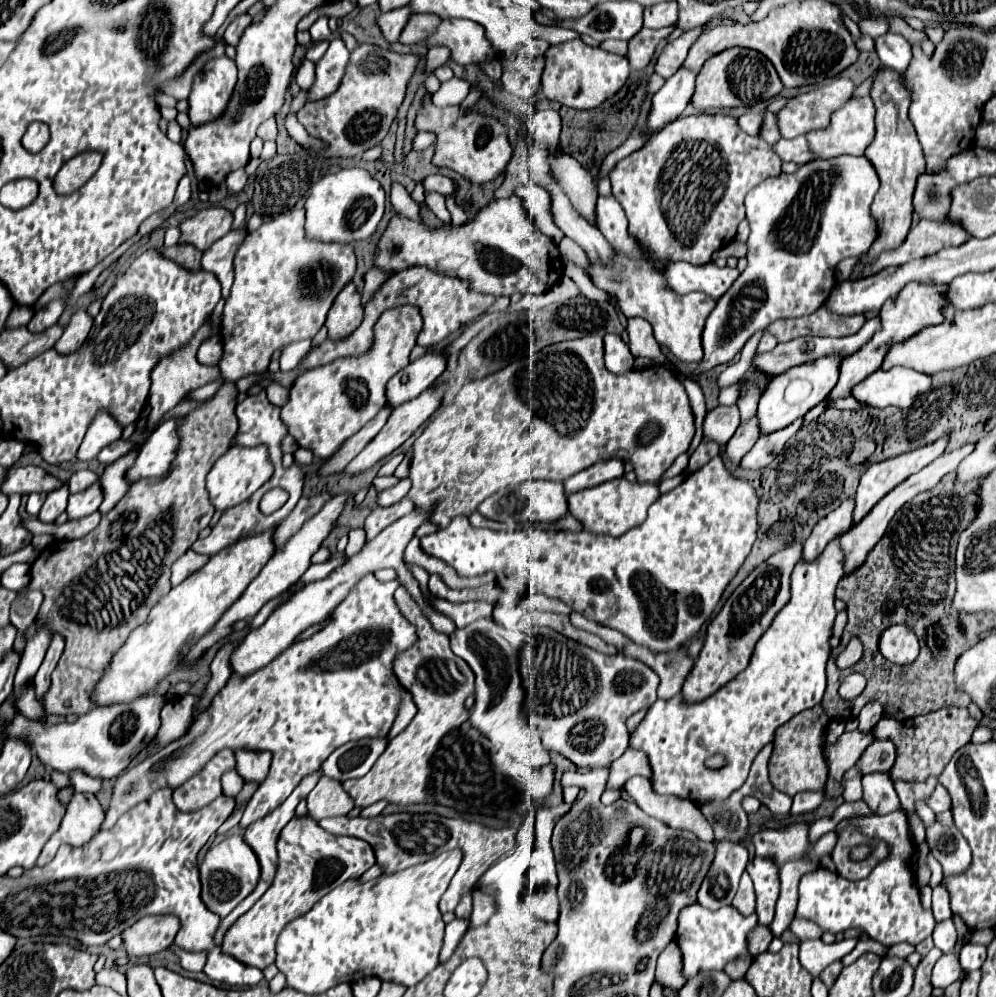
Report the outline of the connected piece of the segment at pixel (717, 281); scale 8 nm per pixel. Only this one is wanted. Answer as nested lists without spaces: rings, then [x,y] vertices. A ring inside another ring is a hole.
[[[674,260],[662,262],[660,272],[674,292],[690,294],[698,290],[714,300],[718,300],[740,274],[736,268],[728,268],[728,266],[718,268],[714,262],[696,266],[696,264],[674,262]]]

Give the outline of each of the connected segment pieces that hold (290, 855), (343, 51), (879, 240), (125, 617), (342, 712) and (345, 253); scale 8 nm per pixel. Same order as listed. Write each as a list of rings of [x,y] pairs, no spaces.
[[[308,814],[294,816],[280,832],[278,858],[280,864],[272,886],[248,912],[244,912],[244,916],[240,916],[240,920],[236,920],[236,924],[232,924],[232,928],[228,928],[222,942],[224,952],[260,970],[274,962],[278,934],[290,920],[306,914],[330,890],[350,878],[360,878],[370,866],[376,864],[372,846],[368,842],[352,836],[328,834]]]
[[[334,38],[324,58],[316,62],[316,82],[308,90],[308,100],[320,100],[332,94],[344,76],[348,60],[350,60],[350,50],[346,48],[344,40]]]
[[[892,68],[880,70],[874,78],[870,96],[874,98],[876,104],[876,138],[868,146],[864,156],[874,164],[880,178],[880,190],[872,202],[872,216],[878,226],[878,236],[872,242],[872,248],[862,258],[858,258],[858,264],[854,266],[850,280],[858,280],[868,262],[876,260],[886,250],[896,250],[906,240],[912,222],[914,184],[918,174],[924,170],[924,154],[916,138],[916,130],[912,128],[912,122],[908,118],[910,92],[904,88],[900,74]]]
[[[224,382],[210,400],[202,402],[184,416],[176,416],[174,420],[178,422],[180,444],[176,460],[172,464],[172,472],[162,478],[144,478],[134,482],[124,494],[124,498],[108,514],[102,516],[100,524],[90,534],[78,540],[54,540],[34,560],[30,568],[28,590],[40,590],[44,594],[44,602],[34,624],[26,630],[24,638],[30,640],[38,628],[46,626],[50,634],[60,634],[66,640],[62,658],[52,674],[52,686],[42,698],[42,704],[48,714],[86,714],[94,706],[90,700],[94,684],[100,680],[112,654],[124,644],[128,634],[148,618],[150,608],[164,594],[170,592],[170,566],[198,538],[198,518],[206,516],[204,526],[208,526],[214,514],[212,502],[208,500],[208,492],[204,488],[204,478],[212,464],[230,448],[230,442],[238,430],[236,398],[236,382]]]
[[[372,574],[364,576],[348,594],[348,598],[332,612],[332,620],[328,620],[322,630],[318,630],[310,638],[296,640],[270,664],[244,678],[232,674],[226,686],[212,698],[210,706],[196,716],[196,720],[184,736],[170,742],[160,752],[148,756],[144,762],[136,764],[134,768],[128,768],[124,774],[116,778],[114,794],[110,800],[110,808],[106,810],[102,830],[112,828],[124,812],[128,812],[138,802],[148,800],[152,792],[160,788],[176,790],[180,784],[190,780],[190,776],[196,776],[204,768],[204,764],[208,764],[208,760],[212,760],[212,756],[216,756],[216,752],[220,752],[222,748],[272,752],[272,768],[266,780],[254,792],[240,820],[240,826],[246,828],[264,814],[272,812],[276,806],[280,806],[304,776],[320,770],[322,762],[338,746],[360,738],[386,736],[402,700],[402,692],[398,688],[398,678],[394,674],[392,664],[398,652],[408,650],[410,644],[416,642],[416,626],[400,614],[394,602],[396,588],[396,580],[378,582]]]
[[[305,202],[296,204],[290,210],[266,218],[258,230],[248,232],[246,240],[236,252],[234,258],[236,278],[222,316],[224,356],[218,364],[226,380],[240,380],[242,376],[248,374],[266,372],[274,350],[280,350],[296,340],[314,338],[316,332],[322,328],[322,324],[326,322],[326,314],[334,298],[352,280],[356,272],[356,256],[350,244],[324,244],[324,242],[306,240],[304,205]]]

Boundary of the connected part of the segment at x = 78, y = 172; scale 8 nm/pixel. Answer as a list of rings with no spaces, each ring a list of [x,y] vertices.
[[[82,152],[74,158],[70,158],[56,174],[54,188],[58,194],[72,194],[82,184],[86,184],[94,172],[100,168],[102,154],[98,152]]]

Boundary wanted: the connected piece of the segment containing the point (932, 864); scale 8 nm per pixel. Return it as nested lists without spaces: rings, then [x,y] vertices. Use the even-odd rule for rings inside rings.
[[[931,852],[929,853],[929,855],[927,857],[927,864],[932,872],[930,882],[928,885],[931,888],[934,888],[941,882],[941,880],[943,878],[942,867],[941,867],[940,863],[936,859],[934,859]]]

